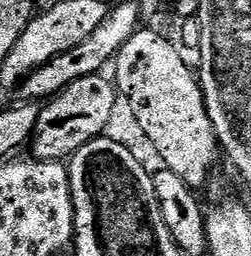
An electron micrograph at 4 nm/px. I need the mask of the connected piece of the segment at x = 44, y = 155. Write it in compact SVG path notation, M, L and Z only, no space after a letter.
M104 74L92 75L91 77L79 77L79 81L75 81L71 85L67 85L58 95L53 96L41 107L39 113L39 121L33 129L31 138L31 147L33 145L32 154L39 159L47 159L50 161L68 160L80 147L87 145L93 139L102 138L106 134L105 131L109 127L109 122L113 119L113 114L117 111L117 99L119 100L119 92L112 78L105 79Z

